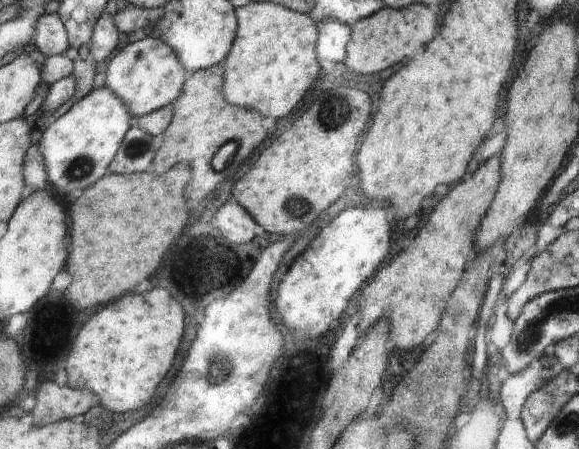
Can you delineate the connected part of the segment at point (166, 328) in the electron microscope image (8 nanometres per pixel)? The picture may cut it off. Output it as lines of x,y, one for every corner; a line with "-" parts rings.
153,289
143,295
129,293
121,301
105,305
77,335
77,345
67,365
69,385
93,389
109,411
125,413
145,407
175,361
185,329
183,319
181,305
167,289

